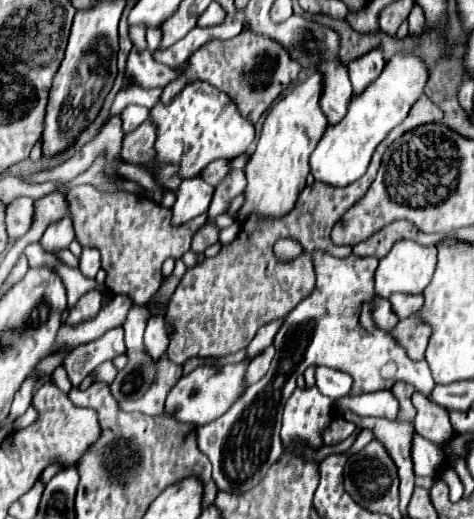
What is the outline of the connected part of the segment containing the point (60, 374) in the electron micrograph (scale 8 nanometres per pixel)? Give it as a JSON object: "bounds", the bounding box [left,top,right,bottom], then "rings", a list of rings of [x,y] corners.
{"bounds":[50,367,72,389],"rings":[[[62,367],[54,369],[54,373],[50,375],[50,381],[54,381],[54,385],[58,385],[60,389],[72,389],[72,383],[70,383],[70,379]]]}

